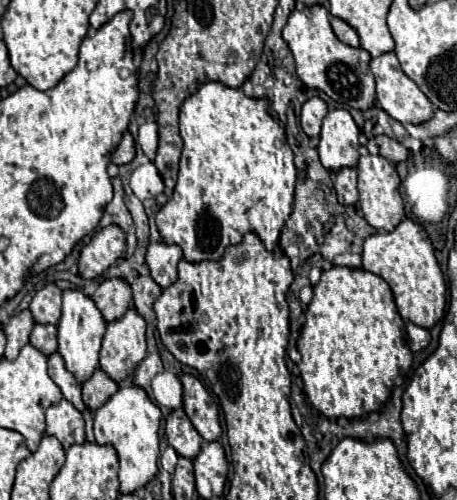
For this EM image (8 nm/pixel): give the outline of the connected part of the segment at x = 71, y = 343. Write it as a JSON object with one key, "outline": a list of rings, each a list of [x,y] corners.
{"outline":[[[67,288],[63,292],[63,312],[57,322],[59,354],[63,356],[67,370],[73,372],[79,382],[85,382],[85,378],[89,378],[89,374],[93,374],[93,370],[99,366],[99,350],[101,350],[101,338],[105,334],[105,326],[107,322],[101,310],[95,306],[93,298],[73,288]]]}

